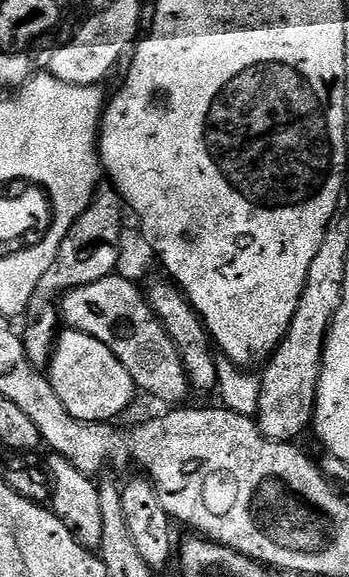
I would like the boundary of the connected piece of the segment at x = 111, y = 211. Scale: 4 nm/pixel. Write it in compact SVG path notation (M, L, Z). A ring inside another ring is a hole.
M100 190L87 211L75 219L75 224L57 249L53 265L49 265L49 269L41 277L25 312L27 328L22 328L21 331L25 353L34 367L43 369L50 364L51 355L55 351L55 340L61 334L59 302L63 296L73 289L116 274L119 266L119 242L125 230L119 207L121 208L121 200L118 191Z

